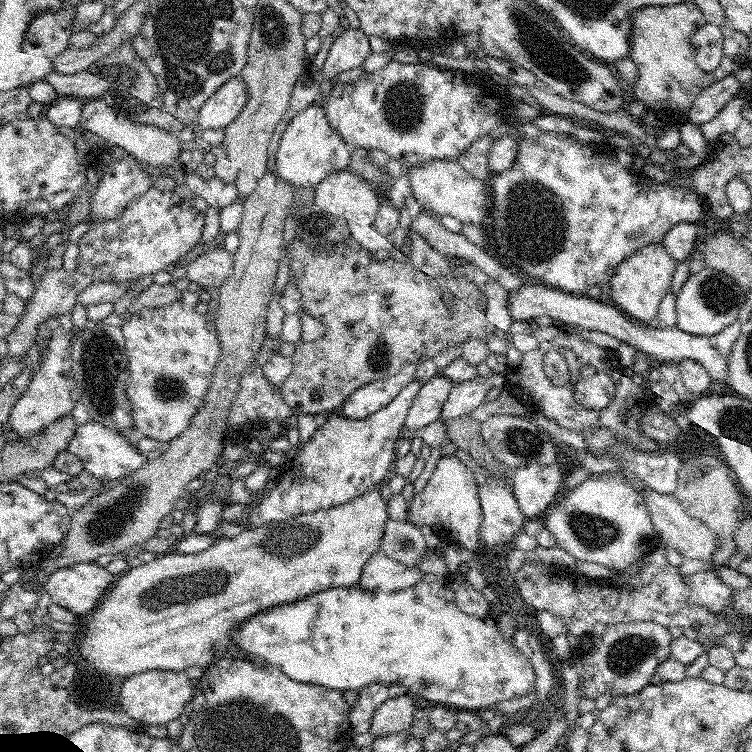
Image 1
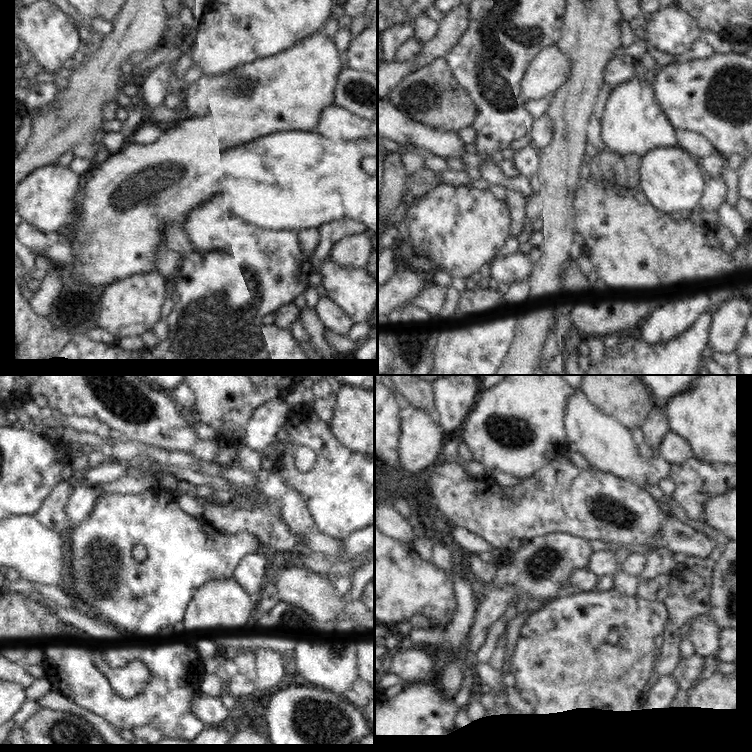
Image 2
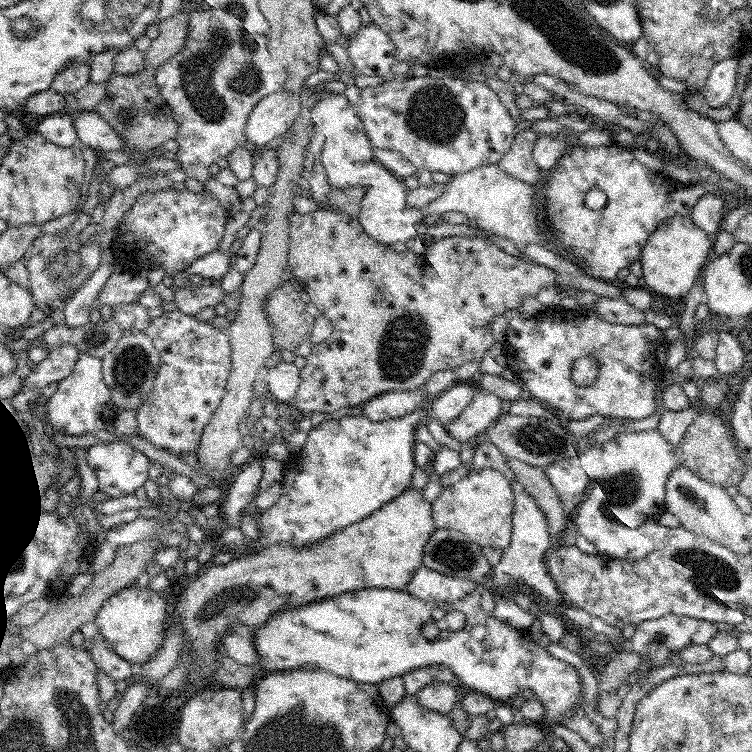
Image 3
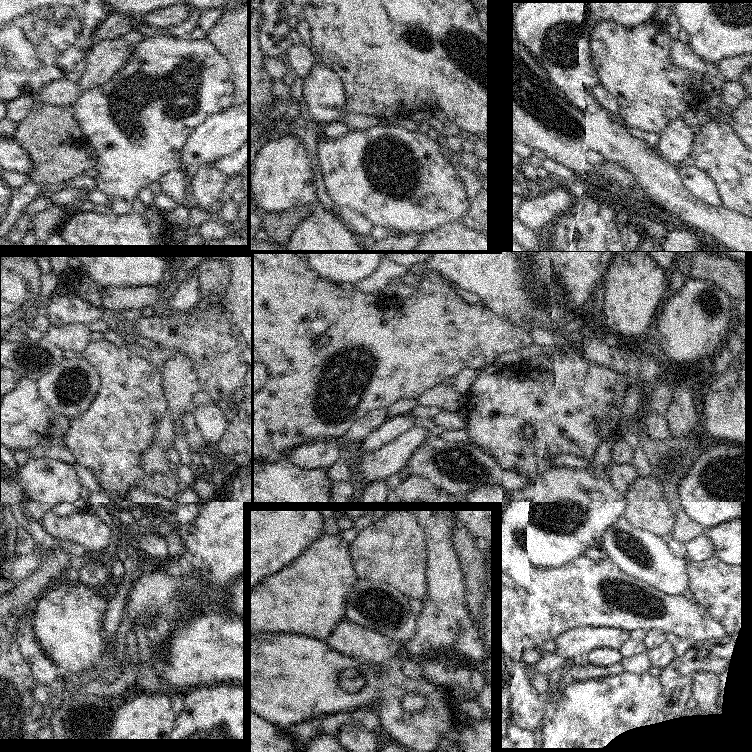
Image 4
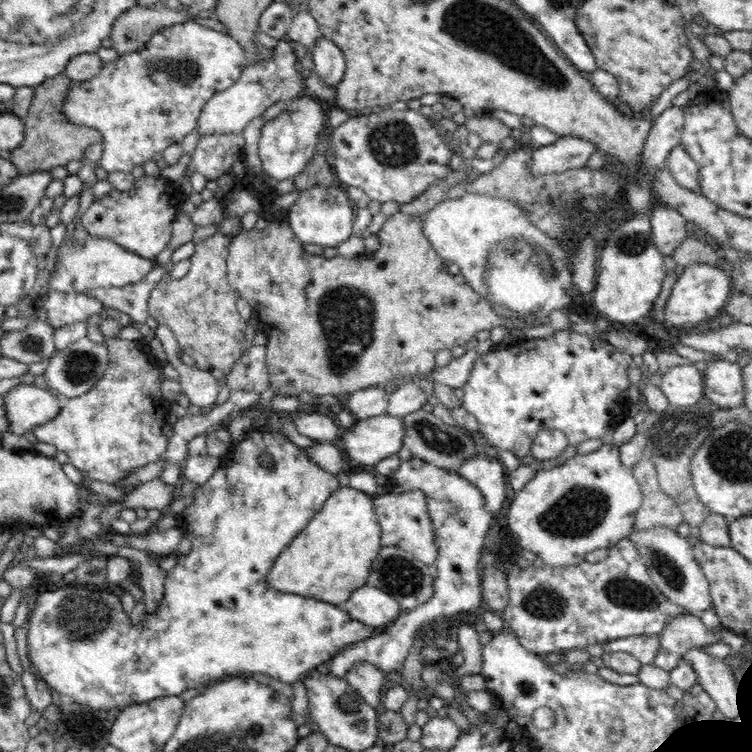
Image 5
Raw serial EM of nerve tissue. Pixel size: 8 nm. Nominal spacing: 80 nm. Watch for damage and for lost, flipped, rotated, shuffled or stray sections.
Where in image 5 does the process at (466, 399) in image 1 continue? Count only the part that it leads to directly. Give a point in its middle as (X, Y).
(369, 441)

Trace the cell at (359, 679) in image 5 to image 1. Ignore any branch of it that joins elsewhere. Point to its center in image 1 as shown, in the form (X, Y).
(393, 717)

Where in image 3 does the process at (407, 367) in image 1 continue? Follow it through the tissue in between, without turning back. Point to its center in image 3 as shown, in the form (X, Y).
(393, 405)

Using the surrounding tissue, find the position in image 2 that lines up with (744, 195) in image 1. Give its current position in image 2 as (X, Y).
(308, 525)

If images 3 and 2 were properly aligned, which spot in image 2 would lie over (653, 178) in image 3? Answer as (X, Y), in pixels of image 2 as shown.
(195, 531)

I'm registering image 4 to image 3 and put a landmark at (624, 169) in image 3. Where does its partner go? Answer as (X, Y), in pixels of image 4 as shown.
(598, 209)

